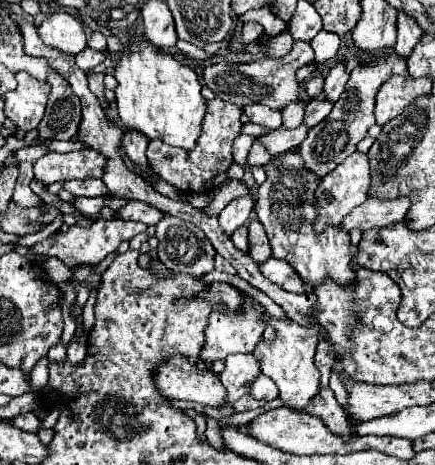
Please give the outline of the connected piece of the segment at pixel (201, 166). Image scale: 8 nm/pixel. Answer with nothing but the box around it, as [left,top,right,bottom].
[148,97,242,193]

